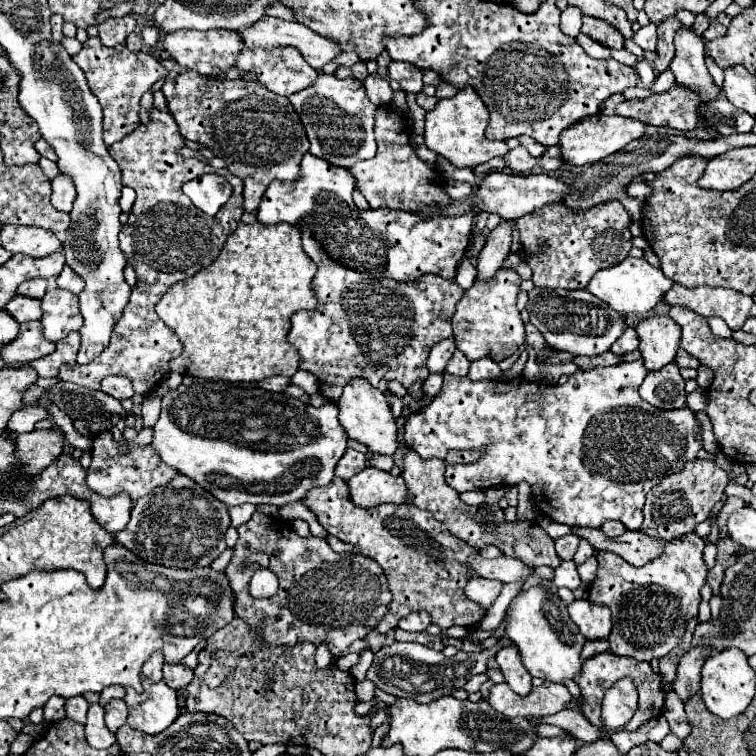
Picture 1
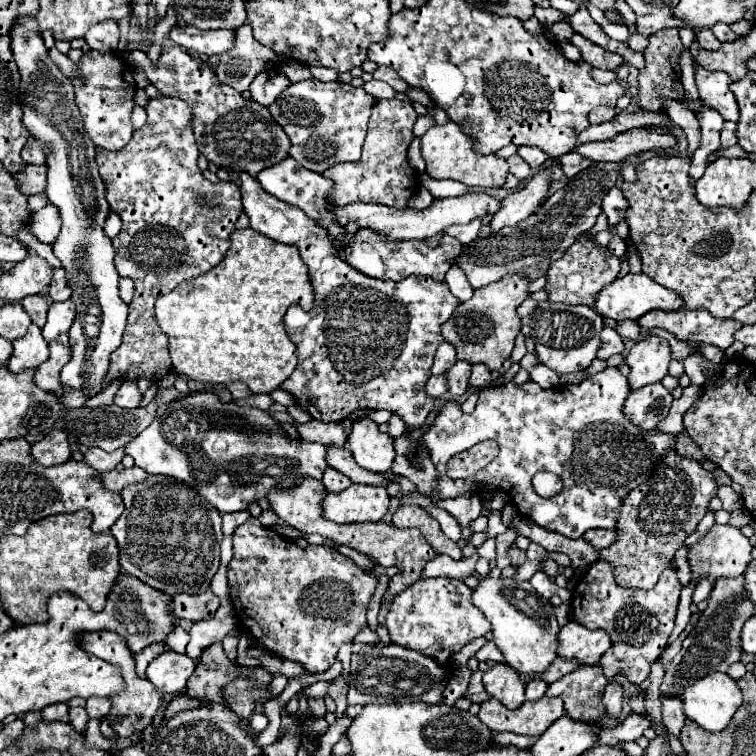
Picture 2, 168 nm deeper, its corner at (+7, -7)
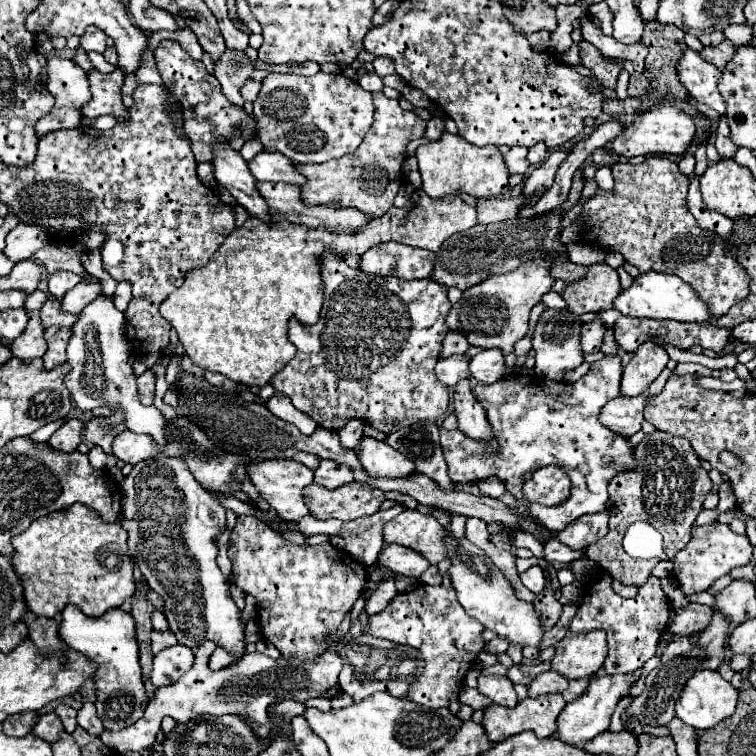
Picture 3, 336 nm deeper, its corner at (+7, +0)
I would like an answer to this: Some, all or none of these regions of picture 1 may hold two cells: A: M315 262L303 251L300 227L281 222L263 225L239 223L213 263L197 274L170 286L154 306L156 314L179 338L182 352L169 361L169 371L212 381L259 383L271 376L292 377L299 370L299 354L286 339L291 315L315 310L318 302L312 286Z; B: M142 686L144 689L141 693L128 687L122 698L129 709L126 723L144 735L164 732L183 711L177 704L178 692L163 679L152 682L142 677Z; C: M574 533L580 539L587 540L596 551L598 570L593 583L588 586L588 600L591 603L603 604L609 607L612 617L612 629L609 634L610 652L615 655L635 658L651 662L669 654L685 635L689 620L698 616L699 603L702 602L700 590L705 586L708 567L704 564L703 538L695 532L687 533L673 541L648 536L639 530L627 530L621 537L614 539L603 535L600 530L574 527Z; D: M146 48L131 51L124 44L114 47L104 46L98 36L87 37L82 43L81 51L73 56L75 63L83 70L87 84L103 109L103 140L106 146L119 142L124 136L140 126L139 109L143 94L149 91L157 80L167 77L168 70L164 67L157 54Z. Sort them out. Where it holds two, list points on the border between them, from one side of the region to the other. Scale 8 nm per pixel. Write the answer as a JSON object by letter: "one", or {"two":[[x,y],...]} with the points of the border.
{"A":"one","B":"one","C":{"two":[[668,541],[660,555],[638,566],[632,565],[620,555],[610,551],[596,551]]},"D":"one"}

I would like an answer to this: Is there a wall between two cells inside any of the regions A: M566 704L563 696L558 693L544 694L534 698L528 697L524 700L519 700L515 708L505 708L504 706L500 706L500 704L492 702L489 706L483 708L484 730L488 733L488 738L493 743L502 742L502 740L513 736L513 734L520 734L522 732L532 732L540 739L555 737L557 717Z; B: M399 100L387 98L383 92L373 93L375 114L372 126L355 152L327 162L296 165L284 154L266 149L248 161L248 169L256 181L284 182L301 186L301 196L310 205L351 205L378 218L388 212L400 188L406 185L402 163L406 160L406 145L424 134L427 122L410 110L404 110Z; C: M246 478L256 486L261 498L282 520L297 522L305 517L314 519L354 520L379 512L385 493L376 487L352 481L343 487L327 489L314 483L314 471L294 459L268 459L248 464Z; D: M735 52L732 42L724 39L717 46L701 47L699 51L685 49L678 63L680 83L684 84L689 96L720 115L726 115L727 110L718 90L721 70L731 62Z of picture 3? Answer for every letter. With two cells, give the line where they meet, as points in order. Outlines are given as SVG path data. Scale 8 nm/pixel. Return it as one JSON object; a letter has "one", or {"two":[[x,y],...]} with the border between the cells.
{"A":"one","B":{"two":[[297,165],[297,169],[307,180],[301,187]]},"C":{"two":[[313,483],[310,483],[302,490],[304,502],[311,515]]},"D":{"two":[[699,51],[698,53],[702,58],[713,64],[720,71]]}}

